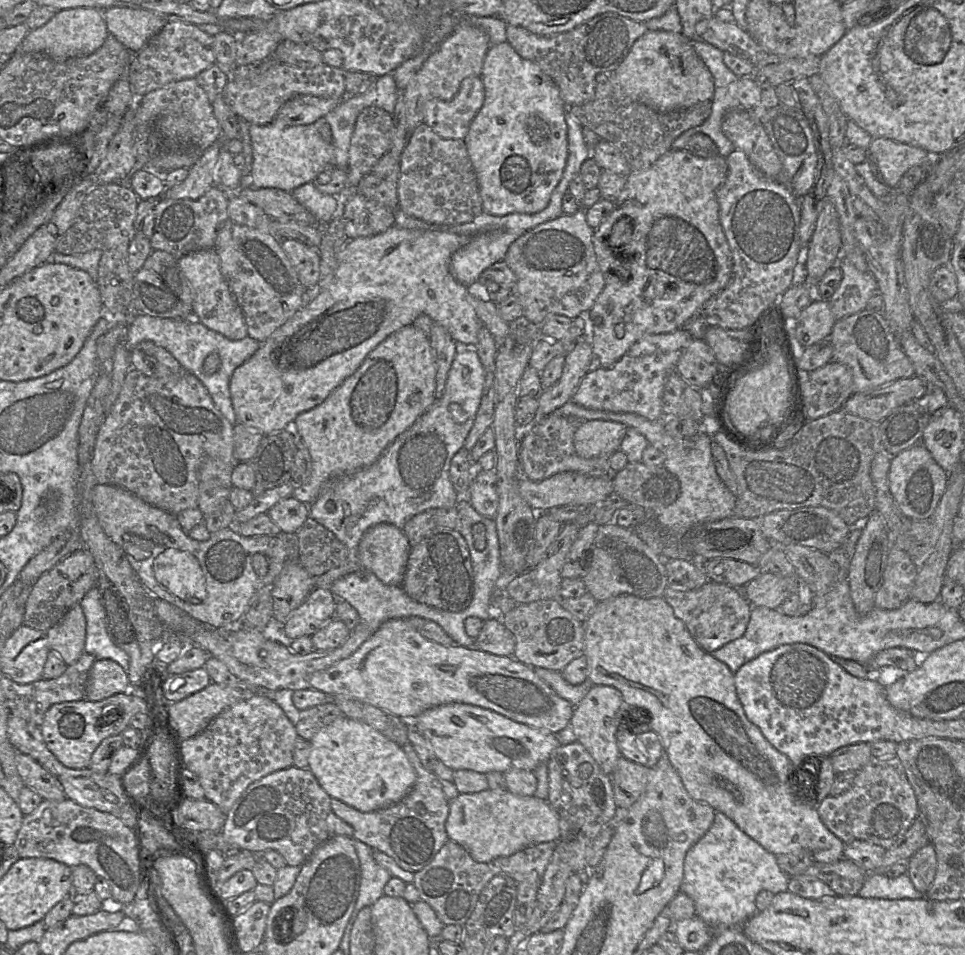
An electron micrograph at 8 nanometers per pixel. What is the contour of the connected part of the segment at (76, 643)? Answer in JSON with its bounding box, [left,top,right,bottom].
[47,603,86,666]

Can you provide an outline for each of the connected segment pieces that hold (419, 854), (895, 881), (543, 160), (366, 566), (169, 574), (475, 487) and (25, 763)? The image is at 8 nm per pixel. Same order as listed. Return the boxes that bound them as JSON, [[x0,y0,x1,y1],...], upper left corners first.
[[330,742,450,872],[857,872,925,899],[464,41,568,216],[357,523,411,586],[154,548,206,601],[462,469,499,519],[16,751,66,801]]

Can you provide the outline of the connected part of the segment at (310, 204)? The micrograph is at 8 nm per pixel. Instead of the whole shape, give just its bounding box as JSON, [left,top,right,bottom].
[290,182,337,225]

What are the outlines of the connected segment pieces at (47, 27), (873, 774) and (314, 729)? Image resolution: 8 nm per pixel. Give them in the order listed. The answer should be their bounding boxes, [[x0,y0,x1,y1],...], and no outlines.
[[15,7,109,61],[817,757,919,849],[295,699,345,741]]

